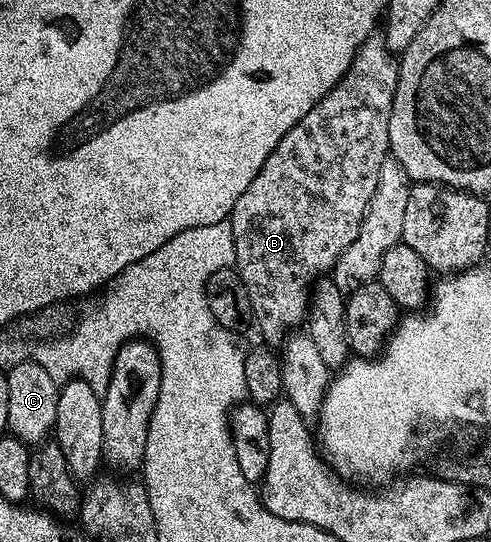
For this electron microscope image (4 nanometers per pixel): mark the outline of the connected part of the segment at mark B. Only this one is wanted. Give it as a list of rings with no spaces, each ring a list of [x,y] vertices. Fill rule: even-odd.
[[[373,36],[358,48],[350,68],[329,94],[322,96],[266,156],[266,164],[250,180],[250,188],[238,196],[230,215],[236,260],[234,269],[240,275],[246,292],[250,292],[252,317],[260,325],[265,343],[283,343],[308,316],[310,295],[317,278],[327,275],[338,256],[358,236],[358,228],[368,211],[374,188],[378,188],[378,168],[389,157],[388,129],[390,112],[398,88],[400,64],[383,37]]]

